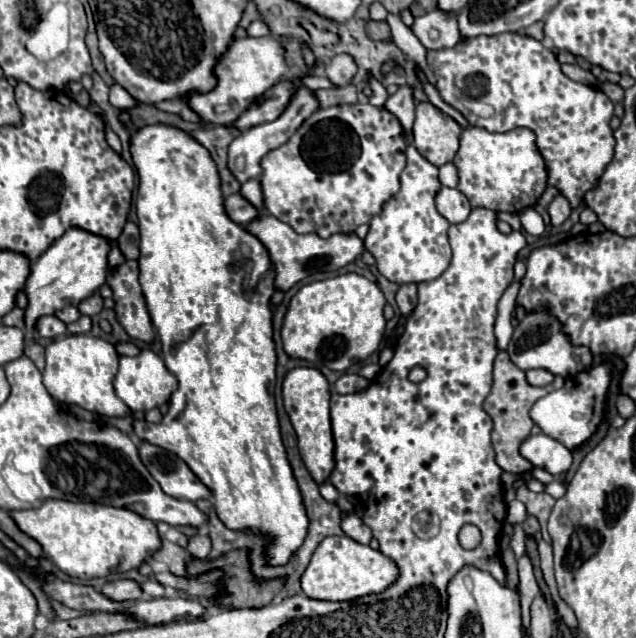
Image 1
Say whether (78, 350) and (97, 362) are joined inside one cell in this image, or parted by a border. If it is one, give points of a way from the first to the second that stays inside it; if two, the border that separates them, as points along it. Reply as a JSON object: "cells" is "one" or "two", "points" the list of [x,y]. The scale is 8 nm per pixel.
{"cells":"one","points":[[81,361],[90,359],[95,351],[99,360]]}

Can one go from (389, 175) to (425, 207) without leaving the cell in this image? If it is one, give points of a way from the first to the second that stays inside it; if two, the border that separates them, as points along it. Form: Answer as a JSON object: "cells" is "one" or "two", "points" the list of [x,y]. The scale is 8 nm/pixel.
{"cells":"two","points":[[368,224],[377,214],[381,213],[385,204],[399,192],[401,172],[403,172],[407,165],[405,152],[410,143]]}

